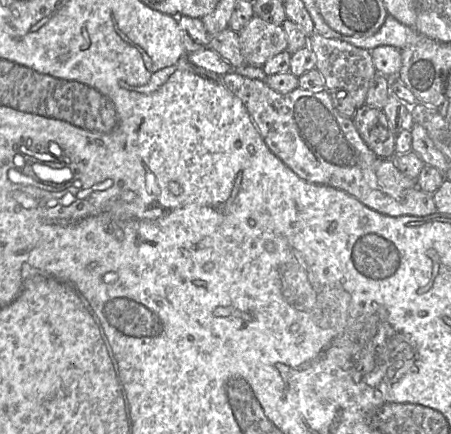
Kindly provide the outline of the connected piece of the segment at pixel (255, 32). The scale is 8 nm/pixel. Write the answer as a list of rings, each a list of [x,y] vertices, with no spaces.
[[[253,16],[238,33],[244,64],[262,67],[273,56],[286,51],[287,38],[281,25]]]

